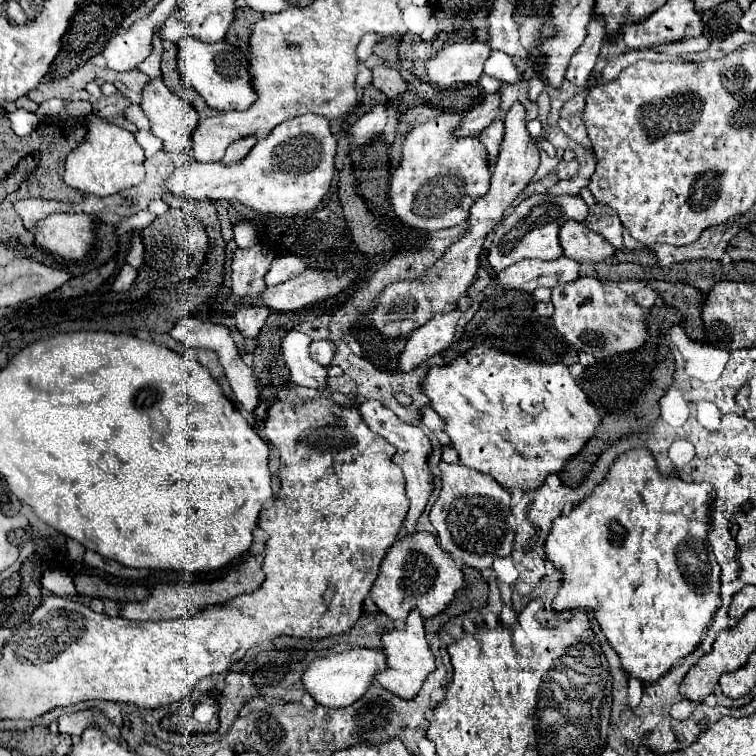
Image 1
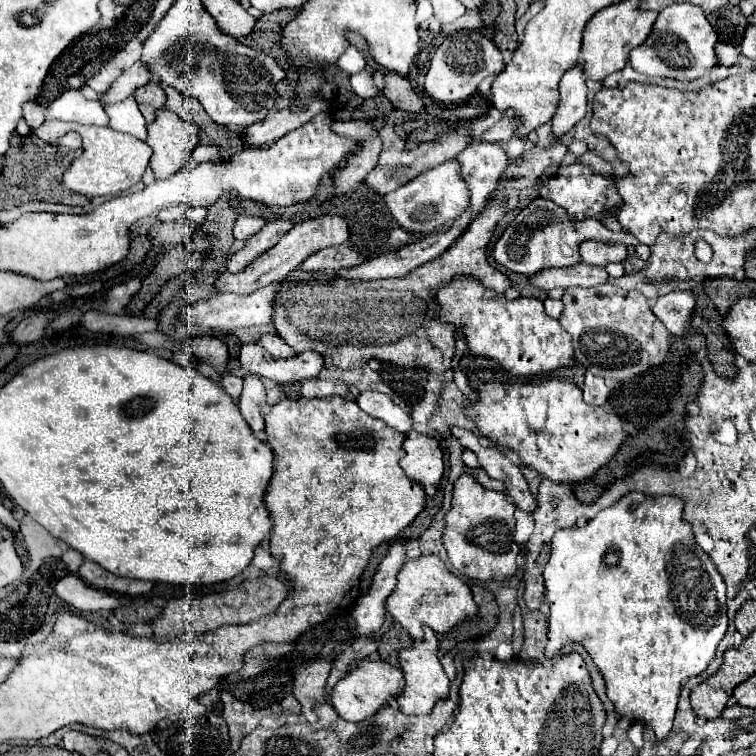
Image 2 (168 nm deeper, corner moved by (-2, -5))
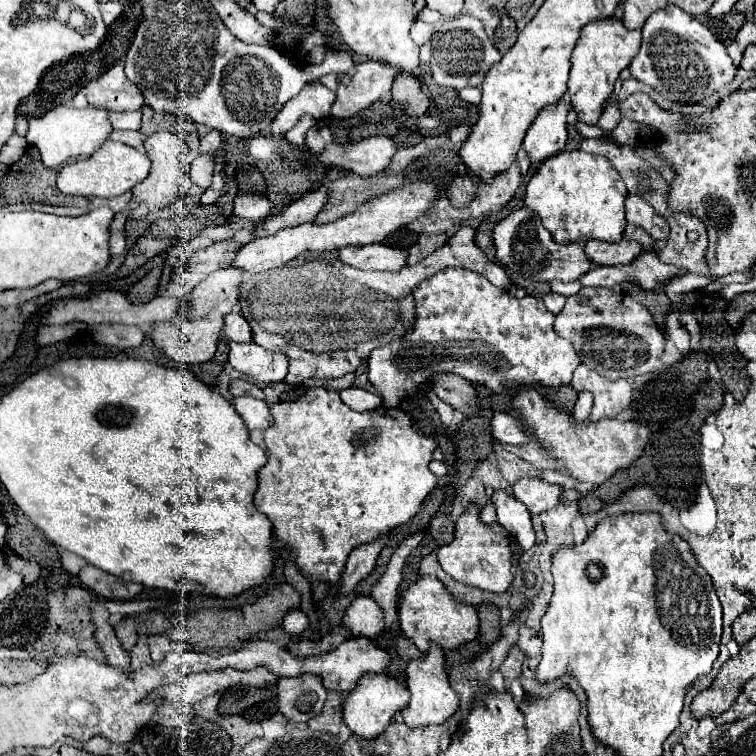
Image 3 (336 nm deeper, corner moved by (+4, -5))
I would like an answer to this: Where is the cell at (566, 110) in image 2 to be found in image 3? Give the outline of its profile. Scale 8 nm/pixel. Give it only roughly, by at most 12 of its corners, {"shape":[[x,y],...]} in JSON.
{"shape":[[568,102],[544,108],[524,136],[532,164],[566,146]]}

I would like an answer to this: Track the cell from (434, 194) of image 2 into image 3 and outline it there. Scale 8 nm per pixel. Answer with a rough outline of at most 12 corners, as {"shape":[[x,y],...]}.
{"shape":[[406,182],[328,224],[304,222],[244,244],[250,274],[304,252],[382,242],[420,218],[432,182]]}

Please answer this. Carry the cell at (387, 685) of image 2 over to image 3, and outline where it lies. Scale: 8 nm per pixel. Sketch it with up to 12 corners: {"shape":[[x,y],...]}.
{"shape":[[364,674],[342,704],[364,740],[388,728],[410,692],[390,674]]}

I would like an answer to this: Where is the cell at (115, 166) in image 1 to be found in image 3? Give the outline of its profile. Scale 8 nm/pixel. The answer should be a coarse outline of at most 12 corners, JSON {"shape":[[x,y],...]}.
{"shape":[[106,140],[58,172],[58,190],[114,198],[150,172],[140,150]]}

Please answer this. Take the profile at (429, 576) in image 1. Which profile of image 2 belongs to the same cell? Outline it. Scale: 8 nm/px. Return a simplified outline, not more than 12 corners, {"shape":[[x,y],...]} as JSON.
{"shape":[[436,554],[402,566],[386,610],[414,640],[476,614]]}

